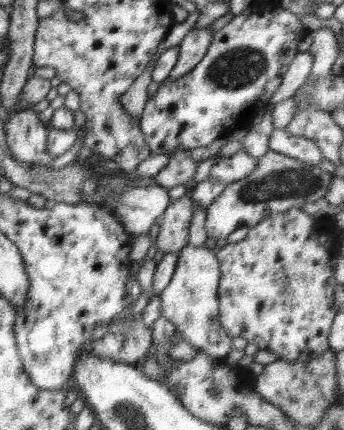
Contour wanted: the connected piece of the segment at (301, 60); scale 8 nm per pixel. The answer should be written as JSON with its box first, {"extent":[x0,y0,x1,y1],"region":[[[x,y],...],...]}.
{"extent":[271,46,313,105],"region":[[[304,46],[298,55],[291,61],[289,69],[285,72],[281,84],[271,98],[271,104],[274,105],[287,98],[301,87],[301,85],[309,77],[311,67],[313,66],[313,57],[308,53]]]}

